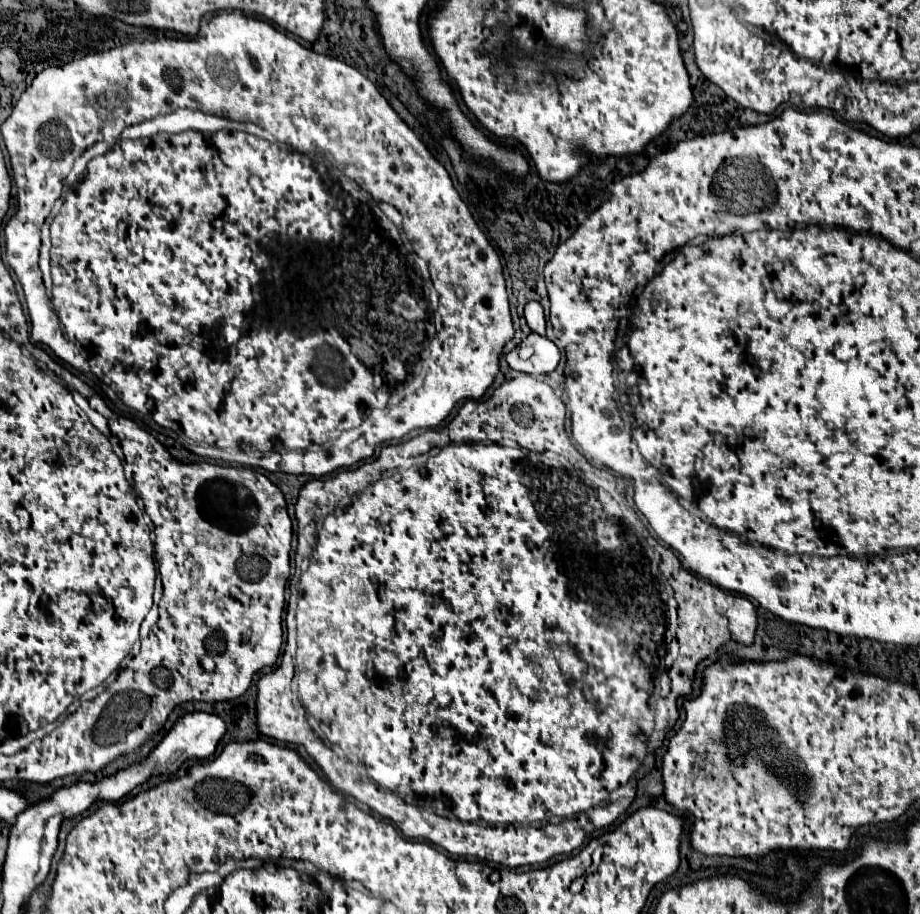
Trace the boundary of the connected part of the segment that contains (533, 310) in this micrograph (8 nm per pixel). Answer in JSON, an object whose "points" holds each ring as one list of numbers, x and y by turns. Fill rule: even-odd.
{"points":[[530,301,526,303,524,307,524,317,528,321,528,327,538,333,538,335,544,335,544,329,546,329,546,319,544,319,544,311,542,311,542,305,538,301]]}

